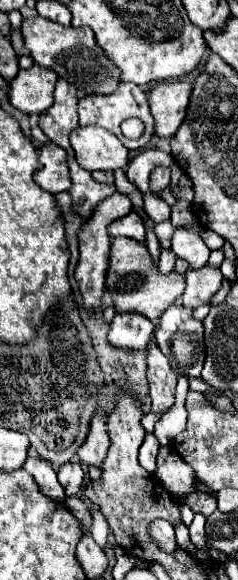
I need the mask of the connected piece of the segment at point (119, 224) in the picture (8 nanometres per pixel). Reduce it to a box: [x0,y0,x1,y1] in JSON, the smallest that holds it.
[109,212,145,244]

